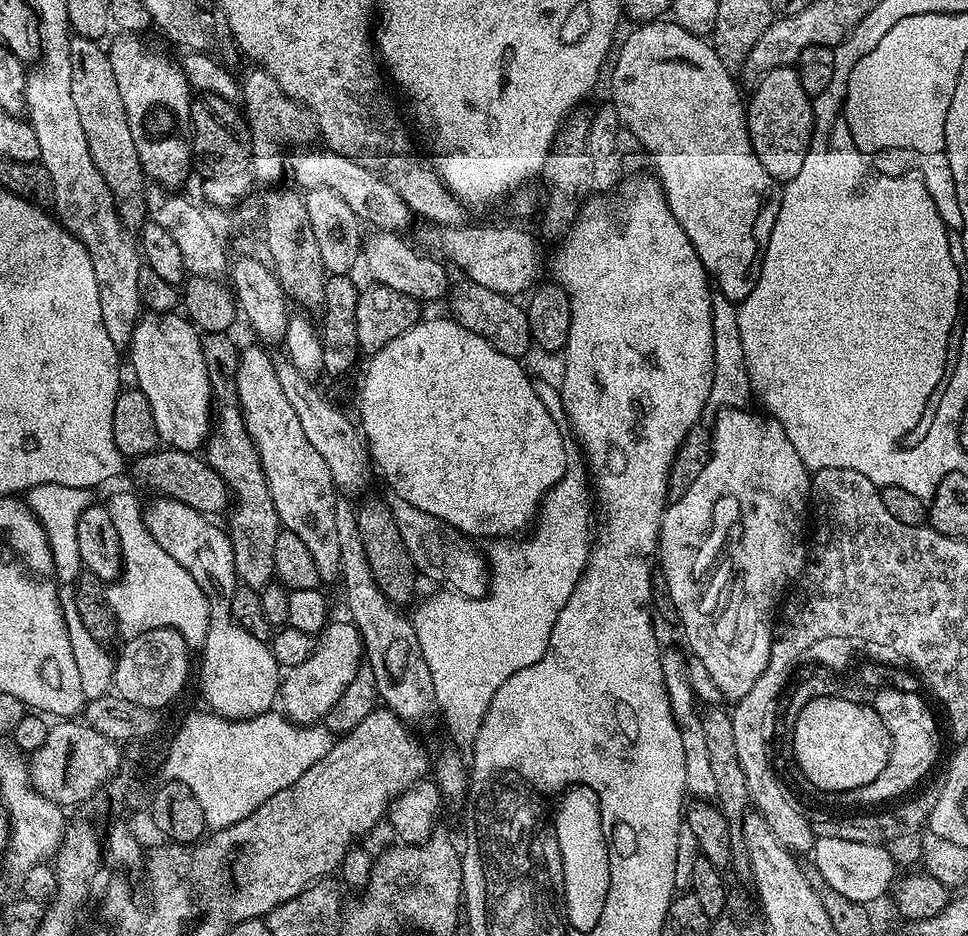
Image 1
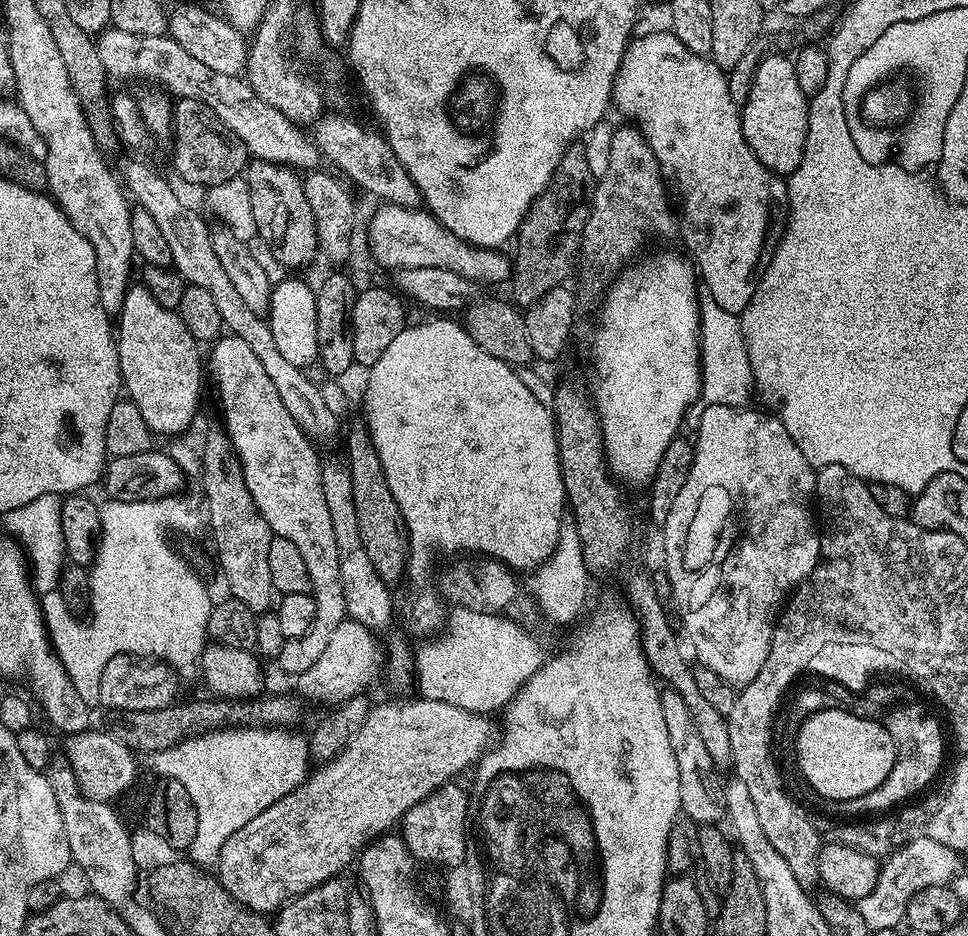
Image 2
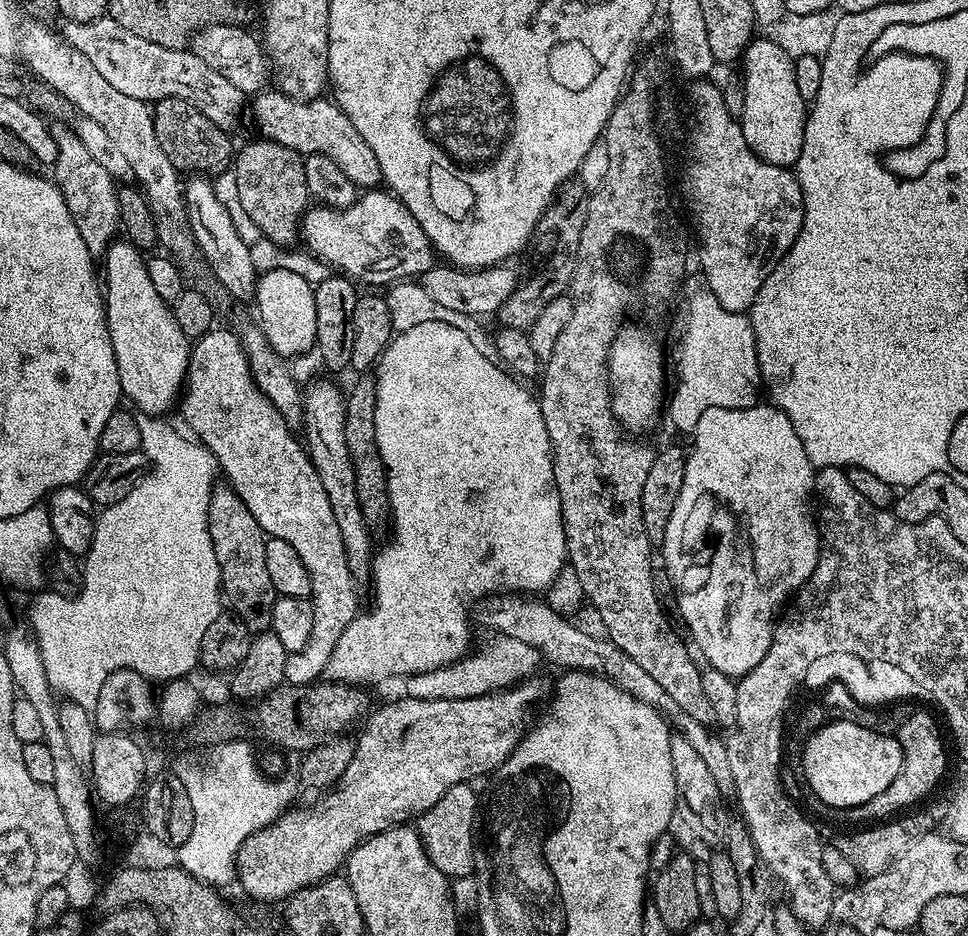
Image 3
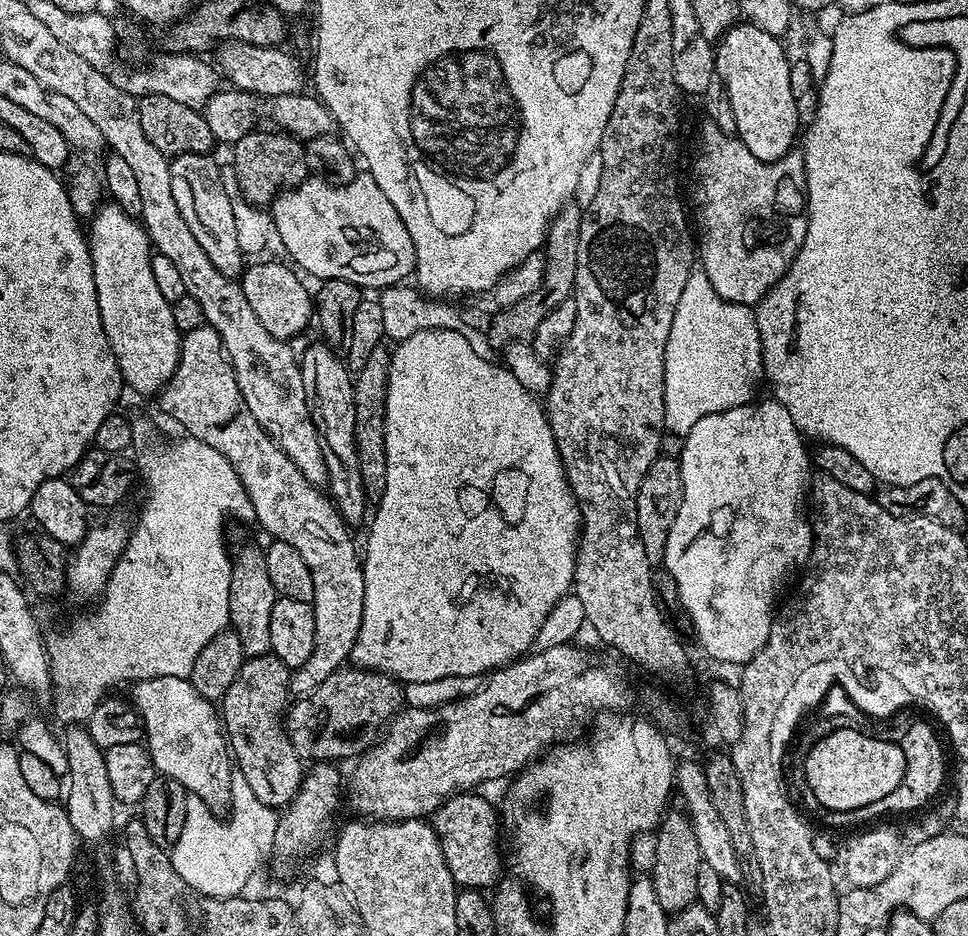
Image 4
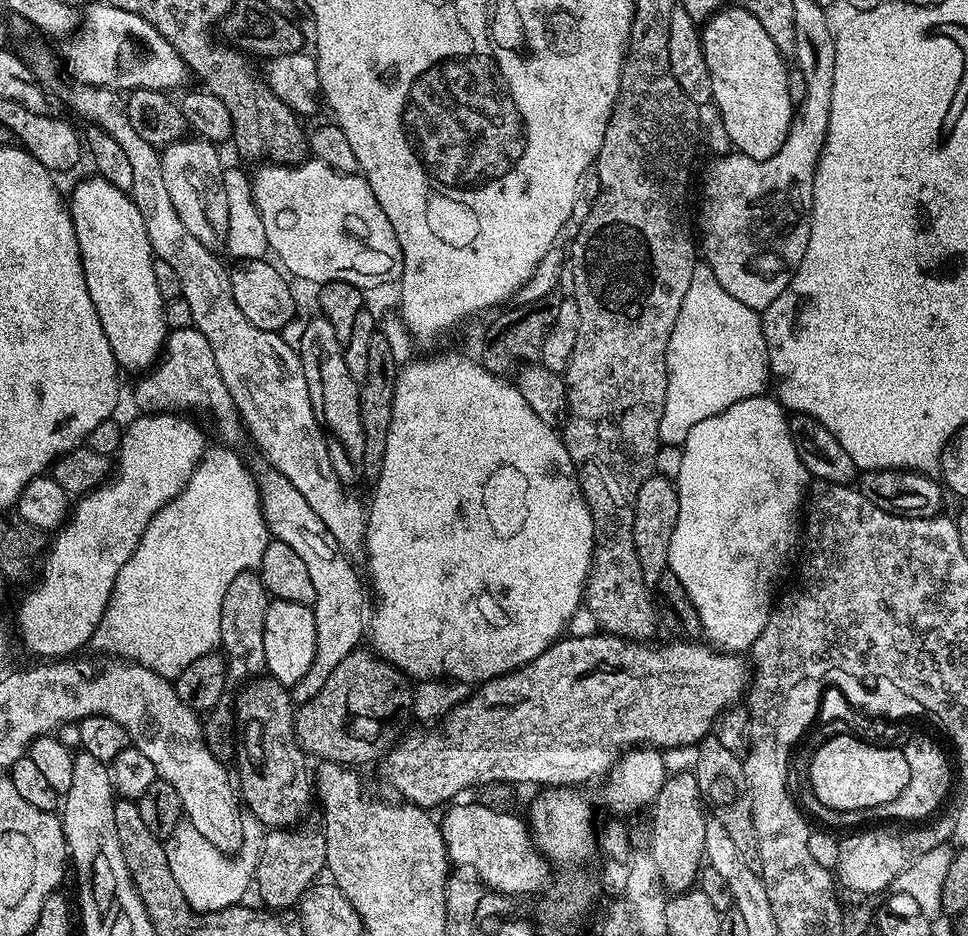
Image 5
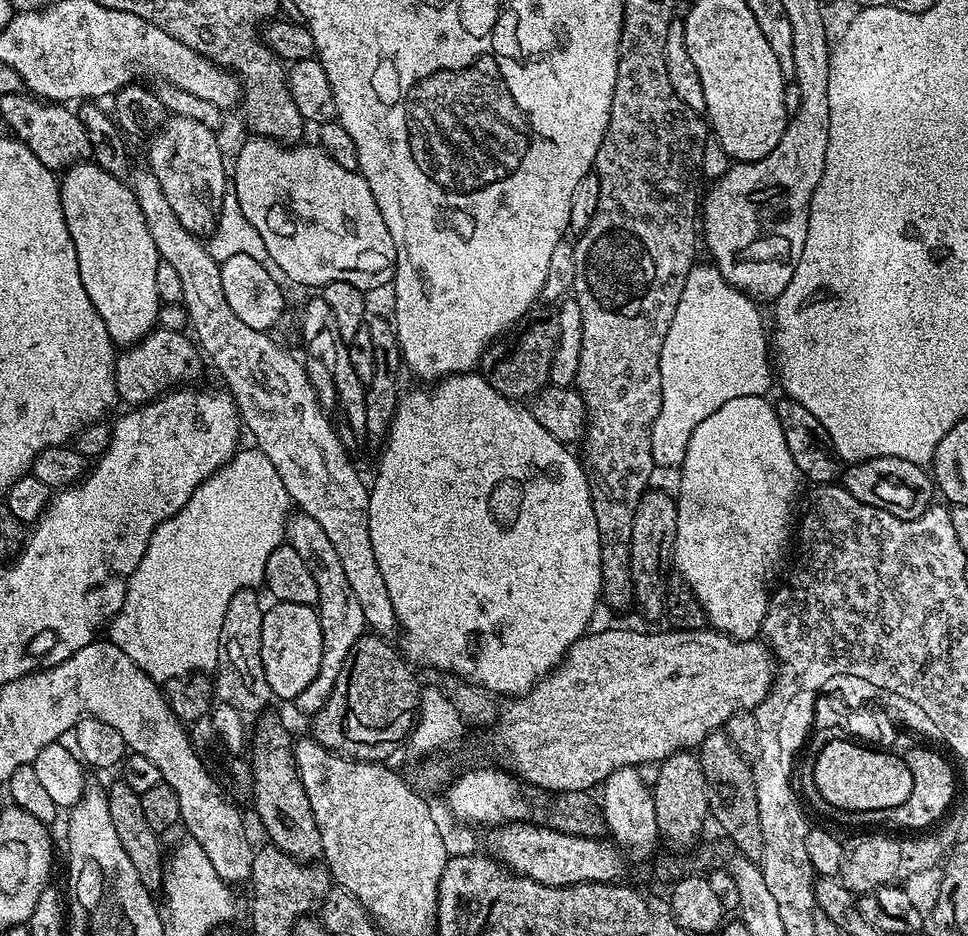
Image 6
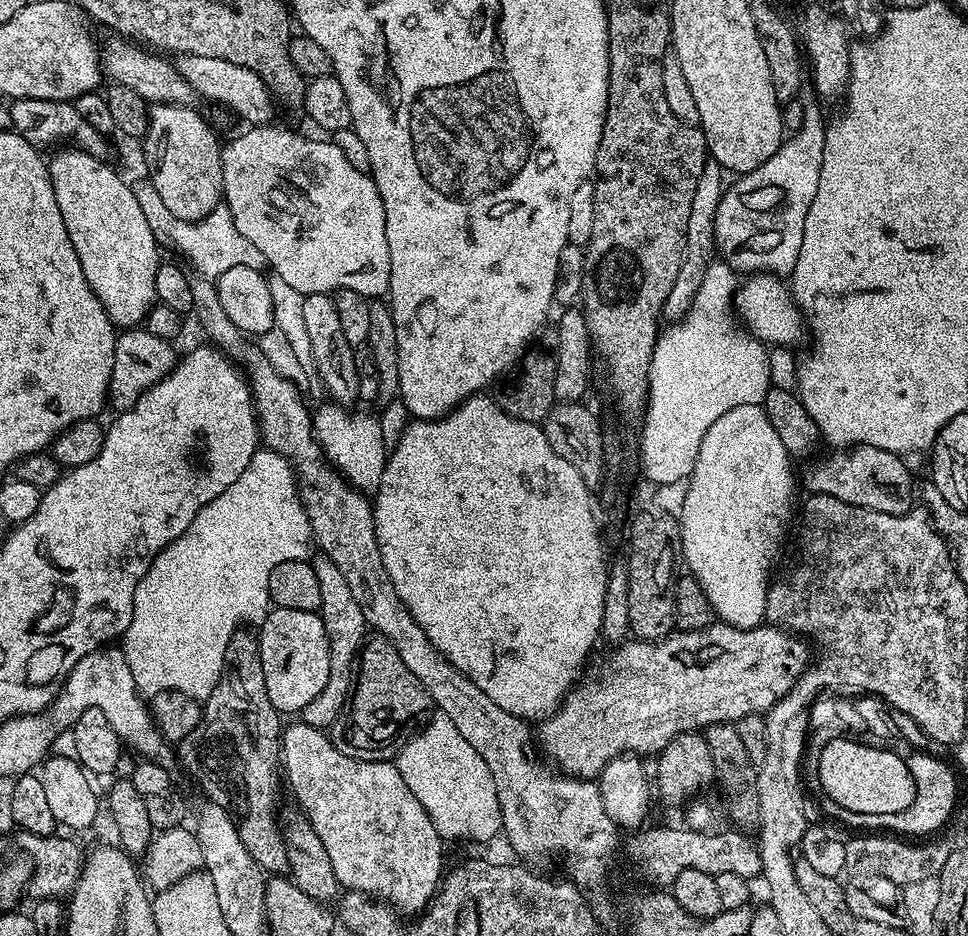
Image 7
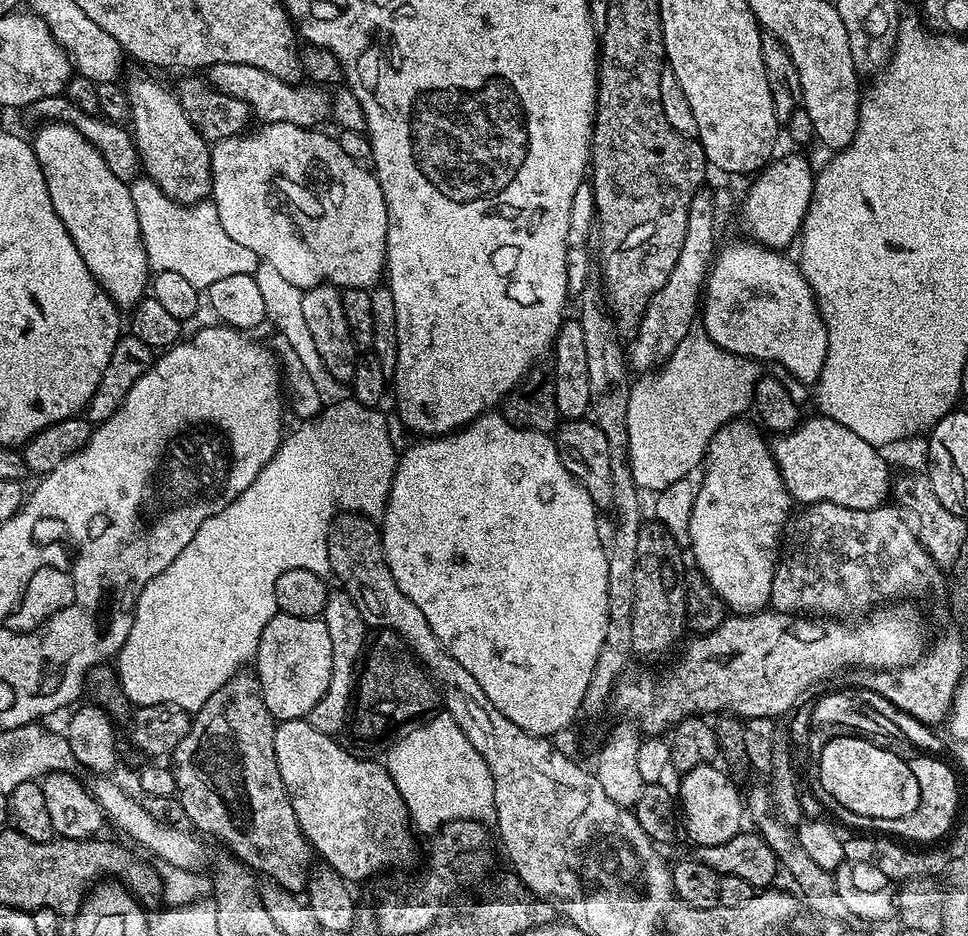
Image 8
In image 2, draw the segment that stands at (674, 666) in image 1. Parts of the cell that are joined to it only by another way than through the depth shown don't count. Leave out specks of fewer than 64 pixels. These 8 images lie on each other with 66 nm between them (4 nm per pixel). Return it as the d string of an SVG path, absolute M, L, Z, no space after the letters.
M671 690L661 691L662 718L666 722L666 735L670 737L670 746L674 749L674 758L678 761L678 794L680 795L680 811L696 823L696 826L716 826L725 819L726 798L721 771L710 758L710 750L706 750L706 742L698 734L694 726L694 718L690 718L690 709L682 702L682 694Z

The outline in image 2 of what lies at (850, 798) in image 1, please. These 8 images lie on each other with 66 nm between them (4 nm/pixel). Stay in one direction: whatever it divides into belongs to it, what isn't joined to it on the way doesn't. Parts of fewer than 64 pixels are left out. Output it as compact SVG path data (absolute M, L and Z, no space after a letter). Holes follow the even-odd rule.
M916 702L903 703L893 707L884 720L889 734L894 738L896 763L887 775L887 780L877 790L872 790L859 798L848 800L827 800L823 803L825 810L840 820L852 820L873 814L882 814L905 802L911 801L924 789L939 772L944 760L944 736L939 722ZM924 789L924 790L923 790ZM893 807L893 808L892 808ZM892 808L892 809L890 809ZM876 812L876 813L872 813ZM872 813L872 814L870 814Z

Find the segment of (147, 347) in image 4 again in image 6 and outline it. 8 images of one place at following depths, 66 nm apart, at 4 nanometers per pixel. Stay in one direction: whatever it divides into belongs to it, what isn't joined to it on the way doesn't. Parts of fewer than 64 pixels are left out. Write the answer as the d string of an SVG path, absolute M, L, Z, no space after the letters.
M85 162L75 164L73 168L67 169L59 177L60 182L60 201L62 202L62 214L66 218L66 226L70 230L70 238L76 247L78 254L78 274L82 274L82 286L86 286L86 294L90 298L90 302L94 302L94 306L98 310L98 314L102 318L102 322L106 322L106 330L110 334L113 344L117 346L131 346L143 340L153 328L157 327L160 319L160 299L158 298L158 290L154 283L154 270L158 270L161 259L158 250L154 246L154 238L150 238L150 230L146 227L146 218L142 218L142 210L136 201L136 195L133 194L131 187L121 177L114 174L106 174L106 170L102 170L95 162Z

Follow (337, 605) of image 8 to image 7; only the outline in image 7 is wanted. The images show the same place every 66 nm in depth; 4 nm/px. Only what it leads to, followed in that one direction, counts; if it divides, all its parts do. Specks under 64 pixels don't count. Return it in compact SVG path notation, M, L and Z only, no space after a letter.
M320 554L317 557L317 560L314 560L314 567L318 574L318 587L322 589L319 613L326 626L326 634L330 642L330 678L326 678L326 686L322 686L318 696L311 699L298 716L305 724L328 730L348 702L354 683L354 665L366 639L366 625L362 606L358 606L358 601L354 599L354 593L346 583L346 577L338 571L338 566L334 566L334 562L328 560L327 556Z

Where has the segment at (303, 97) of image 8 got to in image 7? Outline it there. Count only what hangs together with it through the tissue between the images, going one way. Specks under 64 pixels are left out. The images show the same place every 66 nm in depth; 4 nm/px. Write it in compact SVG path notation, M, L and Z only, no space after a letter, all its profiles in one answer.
M186 52L175 57L174 63L178 74L197 94L197 97L213 100L216 104L222 104L226 108L237 112L247 123L252 126L264 126L278 109L277 101L274 99L268 85L254 74L246 66L238 62L226 62L226 58L210 58L200 52Z

